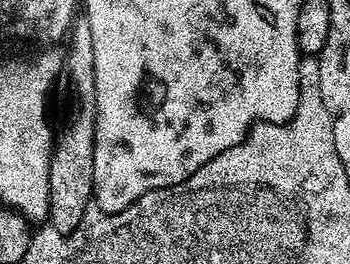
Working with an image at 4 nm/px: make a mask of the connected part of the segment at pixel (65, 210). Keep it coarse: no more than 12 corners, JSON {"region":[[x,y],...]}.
{"region":[[74,22],[63,71],[81,98],[49,162],[48,226],[69,235],[93,202],[95,51]]}

